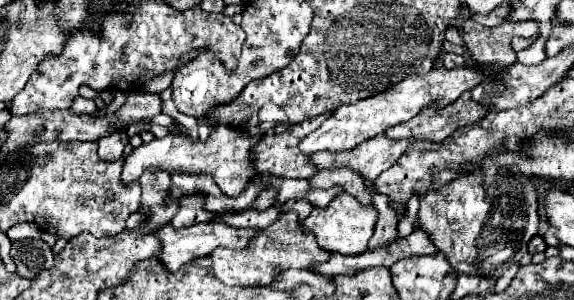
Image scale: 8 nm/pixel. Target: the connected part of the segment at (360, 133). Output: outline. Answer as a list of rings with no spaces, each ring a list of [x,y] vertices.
[[[433,68],[431,72],[427,72],[427,76],[407,76],[403,82],[387,88],[385,92],[357,100],[355,104],[339,104],[315,132],[301,138],[299,150],[303,154],[311,154],[319,150],[327,150],[327,152],[351,150],[363,140],[383,134],[385,128],[413,118],[429,102],[449,104],[451,100],[457,100],[465,90],[471,90],[475,84],[479,84],[479,80],[481,76],[473,68],[459,68],[459,70],[457,68],[455,70],[445,70],[445,68],[435,70]]]

